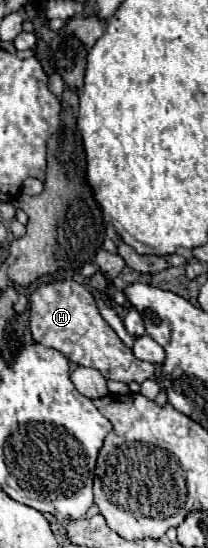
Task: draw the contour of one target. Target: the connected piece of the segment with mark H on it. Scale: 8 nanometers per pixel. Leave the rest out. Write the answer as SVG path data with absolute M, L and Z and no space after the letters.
M73 279L41 285L31 295L31 333L37 343L63 353L75 365L97 369L105 379L121 383L143 383L155 373L151 363L137 359L133 351L123 345L117 333L101 317L91 291Z

